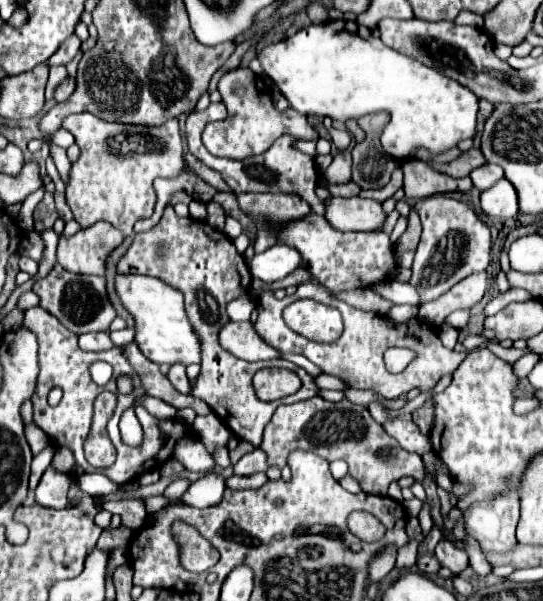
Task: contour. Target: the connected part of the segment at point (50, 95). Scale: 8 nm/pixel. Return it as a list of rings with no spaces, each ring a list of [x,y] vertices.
[[[53,66],[49,69],[48,82],[45,88],[46,100],[54,99],[54,90],[56,86],[58,86],[67,76],[68,72],[65,66]]]

